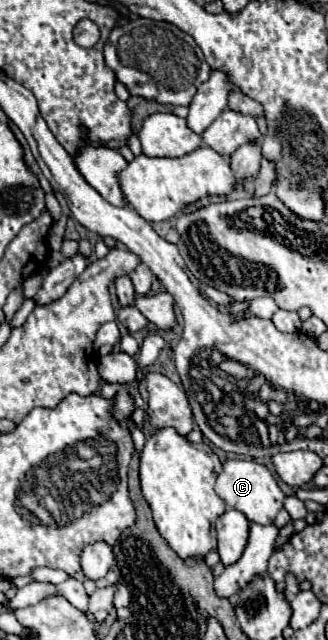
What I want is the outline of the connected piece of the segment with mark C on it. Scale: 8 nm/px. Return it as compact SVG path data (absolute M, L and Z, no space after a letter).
M233 458L223 462L223 470L217 476L215 492L225 500L229 508L243 512L251 522L257 524L273 522L277 512L283 508L283 500L285 500L285 494L277 486L275 476L263 464L257 464L255 460L243 460L243 458Z

